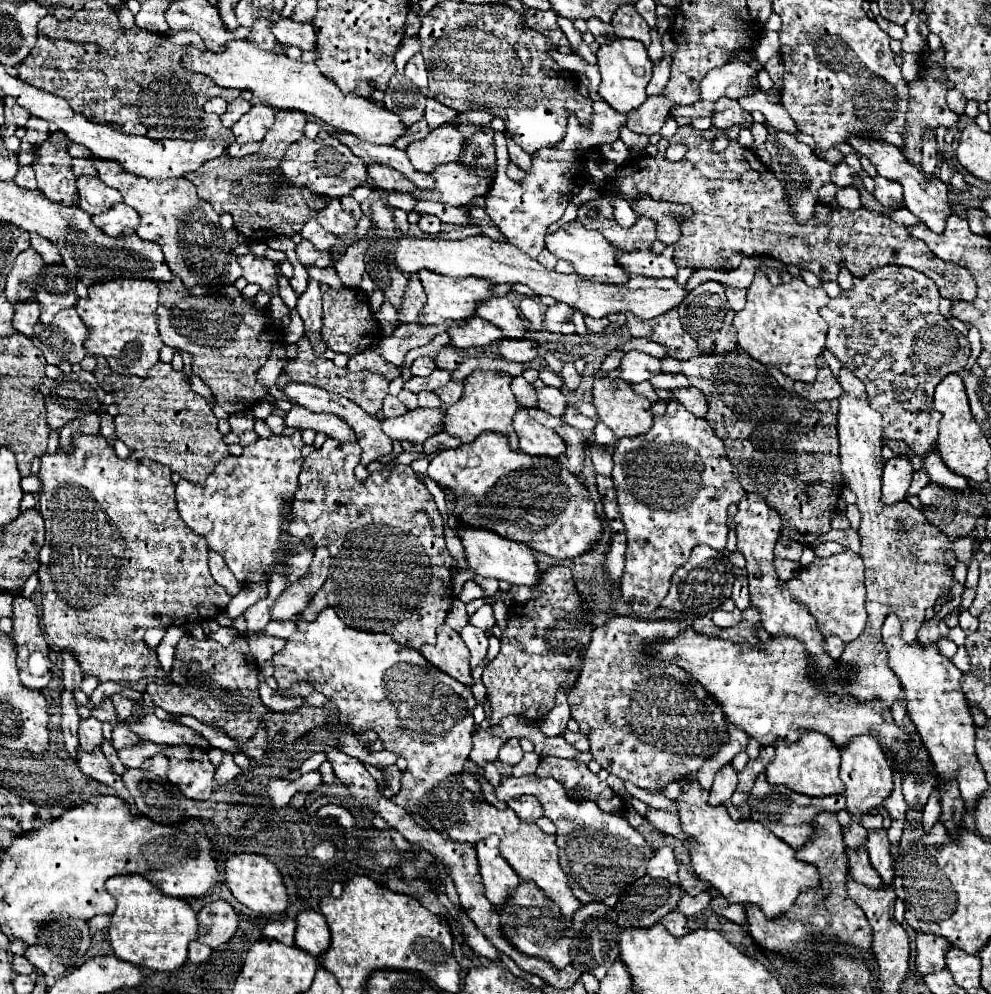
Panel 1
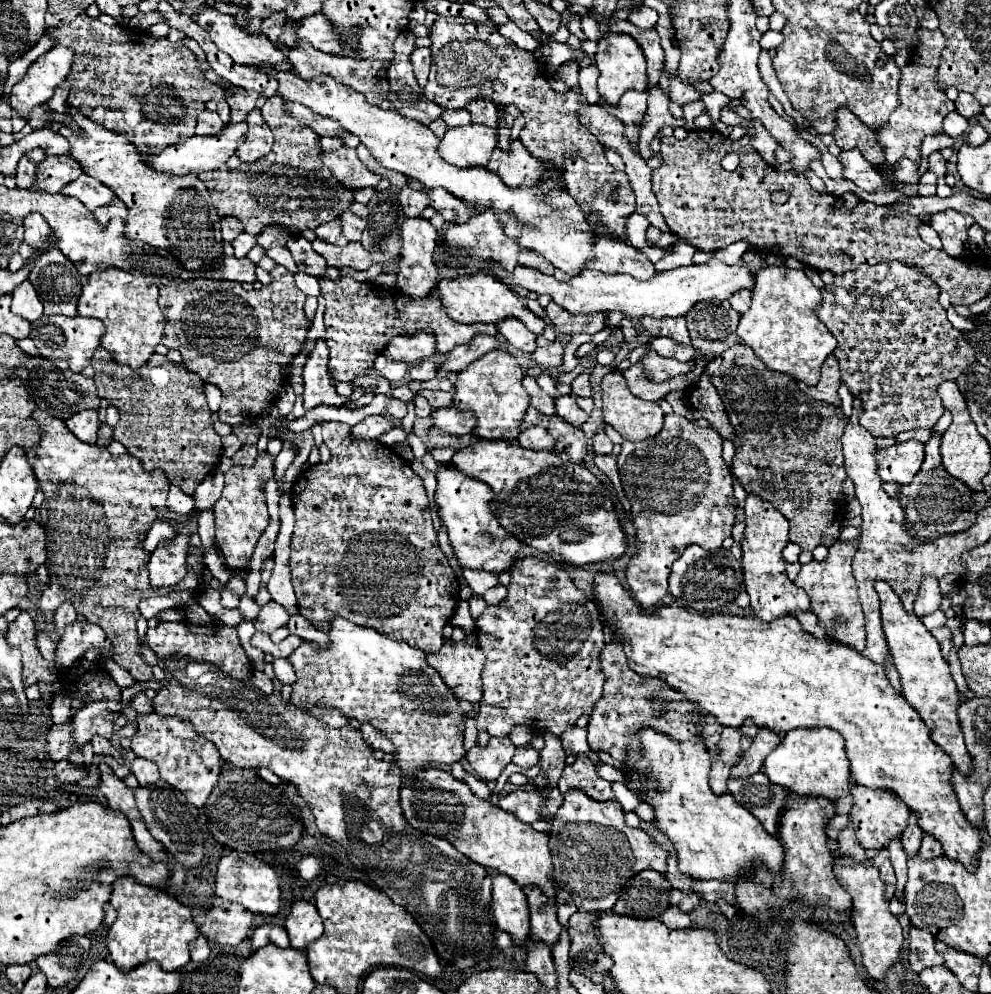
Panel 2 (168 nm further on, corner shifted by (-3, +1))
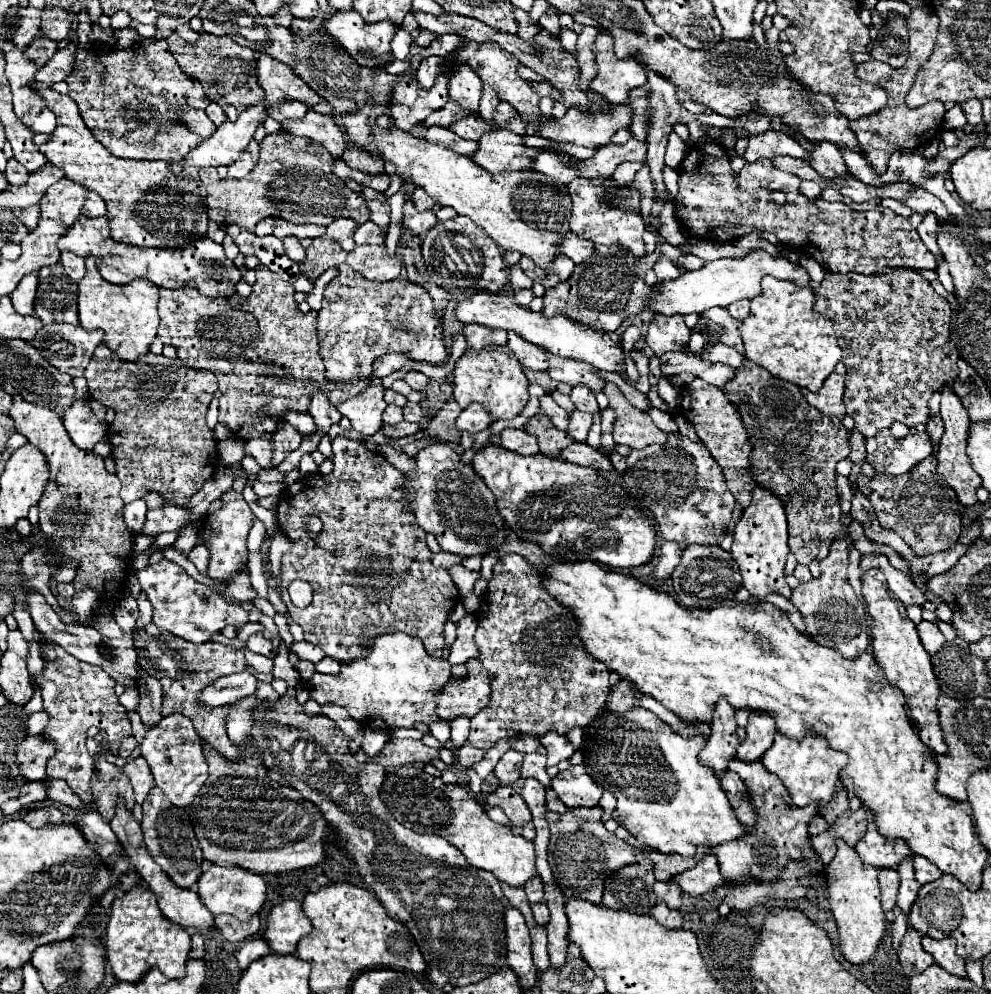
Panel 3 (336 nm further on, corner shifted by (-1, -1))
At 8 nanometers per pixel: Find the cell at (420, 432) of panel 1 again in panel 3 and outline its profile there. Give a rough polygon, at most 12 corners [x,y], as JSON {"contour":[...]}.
{"contour":[[473,403],[455,421],[457,431],[479,433],[493,419]]}

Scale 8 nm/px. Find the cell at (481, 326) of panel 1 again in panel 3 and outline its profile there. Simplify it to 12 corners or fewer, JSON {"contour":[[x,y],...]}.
{"contour":[[339,265],[323,293],[325,377],[369,379],[373,359],[445,363],[425,287]]}

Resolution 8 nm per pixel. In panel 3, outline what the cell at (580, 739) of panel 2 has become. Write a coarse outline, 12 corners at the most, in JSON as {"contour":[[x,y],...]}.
{"contour":[[543,735],[547,765],[569,759],[575,751],[565,735]]}

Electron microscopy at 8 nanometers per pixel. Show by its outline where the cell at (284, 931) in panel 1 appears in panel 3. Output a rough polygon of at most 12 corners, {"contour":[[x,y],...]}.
{"contour":[[251,937],[237,951],[241,971],[271,949],[263,937]]}

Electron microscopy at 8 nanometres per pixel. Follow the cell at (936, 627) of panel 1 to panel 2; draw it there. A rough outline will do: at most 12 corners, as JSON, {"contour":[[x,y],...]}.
{"contour":[[921,579],[913,613],[923,617],[939,609],[939,579]]}

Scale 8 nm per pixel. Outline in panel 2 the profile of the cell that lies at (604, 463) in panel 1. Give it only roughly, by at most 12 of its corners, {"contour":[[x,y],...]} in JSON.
{"contour":[[605,431],[593,437],[593,451],[611,455],[611,439]]}

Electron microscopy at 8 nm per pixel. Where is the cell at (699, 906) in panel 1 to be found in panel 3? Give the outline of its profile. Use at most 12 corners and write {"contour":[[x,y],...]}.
{"contour":[[657,881],[657,899],[669,909],[681,907],[679,885]]}

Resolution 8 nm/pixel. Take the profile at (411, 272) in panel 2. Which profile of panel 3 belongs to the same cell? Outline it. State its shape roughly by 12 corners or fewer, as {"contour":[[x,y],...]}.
{"contour":[[405,203],[403,227],[421,235],[437,223],[431,211],[415,211]]}

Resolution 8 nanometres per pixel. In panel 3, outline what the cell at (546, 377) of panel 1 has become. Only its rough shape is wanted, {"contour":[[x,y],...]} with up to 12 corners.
{"contour":[[593,415],[587,443],[595,449],[601,445],[601,415]]}

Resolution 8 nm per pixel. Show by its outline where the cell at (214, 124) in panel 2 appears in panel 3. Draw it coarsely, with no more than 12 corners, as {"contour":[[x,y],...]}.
{"contour":[[183,109],[179,117],[199,137],[217,129],[205,111]]}

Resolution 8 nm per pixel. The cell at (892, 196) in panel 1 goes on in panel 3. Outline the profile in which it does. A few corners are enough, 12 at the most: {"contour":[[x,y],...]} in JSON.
{"contour":[[815,143],[809,161],[821,177],[847,177],[841,149]]}

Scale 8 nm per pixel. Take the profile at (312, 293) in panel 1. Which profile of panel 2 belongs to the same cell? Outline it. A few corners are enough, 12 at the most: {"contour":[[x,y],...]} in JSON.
{"contour":[[317,341],[303,367],[303,407],[343,407],[327,375],[327,345]]}

